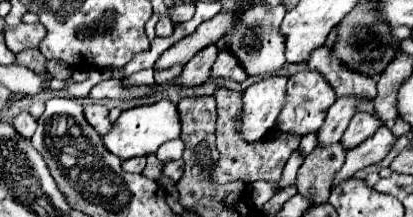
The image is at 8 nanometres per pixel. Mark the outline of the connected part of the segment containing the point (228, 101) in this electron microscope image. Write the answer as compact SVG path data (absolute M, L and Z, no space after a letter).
M226 88L216 90L216 106L218 106L218 122L216 122L216 144L220 158L210 172L210 180L214 184L220 182L232 182L232 180L242 180L242 182L254 182L254 180L268 180L274 182L280 178L284 164L288 162L290 154L298 148L300 138L298 136L274 136L272 132L266 134L258 144L246 144L238 132L234 132L234 120L238 120L238 108L240 108L242 94Z

